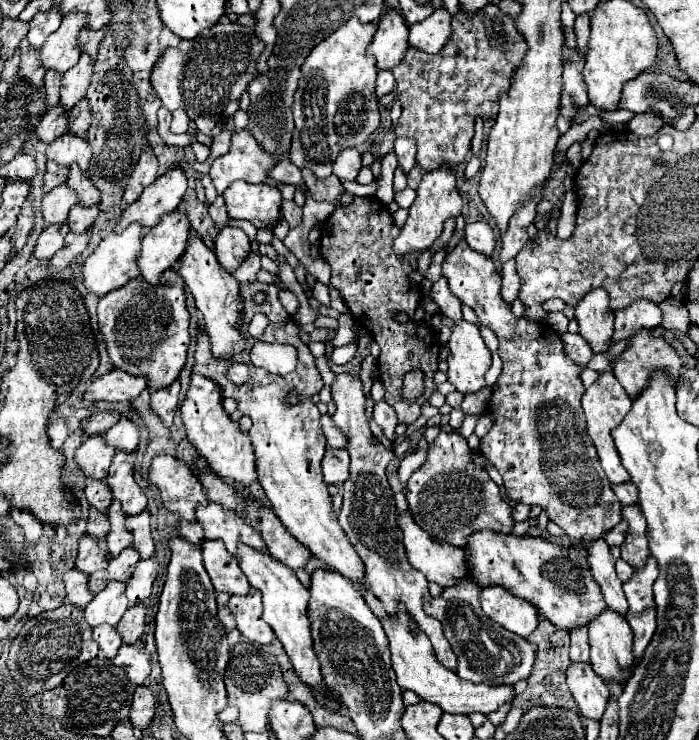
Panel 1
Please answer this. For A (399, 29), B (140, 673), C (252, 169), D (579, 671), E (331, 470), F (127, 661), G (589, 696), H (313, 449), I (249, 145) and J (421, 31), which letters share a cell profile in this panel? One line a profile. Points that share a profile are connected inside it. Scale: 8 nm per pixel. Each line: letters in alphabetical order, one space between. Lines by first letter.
A
B F
C I
D G
E
H
J

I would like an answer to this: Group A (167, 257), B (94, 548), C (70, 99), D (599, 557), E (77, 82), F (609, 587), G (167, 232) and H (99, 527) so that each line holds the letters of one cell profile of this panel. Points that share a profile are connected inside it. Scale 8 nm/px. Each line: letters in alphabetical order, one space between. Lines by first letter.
A G
B
C E
D F
H

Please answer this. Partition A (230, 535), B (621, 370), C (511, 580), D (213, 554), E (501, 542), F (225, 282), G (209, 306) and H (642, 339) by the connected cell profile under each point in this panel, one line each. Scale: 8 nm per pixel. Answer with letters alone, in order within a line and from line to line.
A
B H
C E
D
F G

